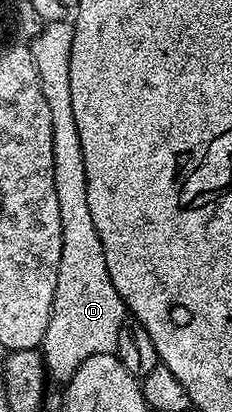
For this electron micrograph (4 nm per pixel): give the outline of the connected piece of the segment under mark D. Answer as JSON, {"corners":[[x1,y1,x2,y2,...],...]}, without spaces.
{"corners":[[53,19,44,24,28,44,35,69,39,69,39,85,51,112,51,141,55,153,55,197,59,197,59,221,63,225,63,249,59,257,59,273,53,298,53,312,45,340,39,348,45,368,50,376,61,381,69,380,87,361,87,357,111,355,116,352,119,329,127,321,125,303,119,297,115,285,111,285,111,273,107,273,107,261,103,253,103,241,95,229,91,209,87,206,87,169,83,169,83,145,79,145,79,128,75,126,75,109,71,109,71,45,73,44,73,23,65,19]]}

